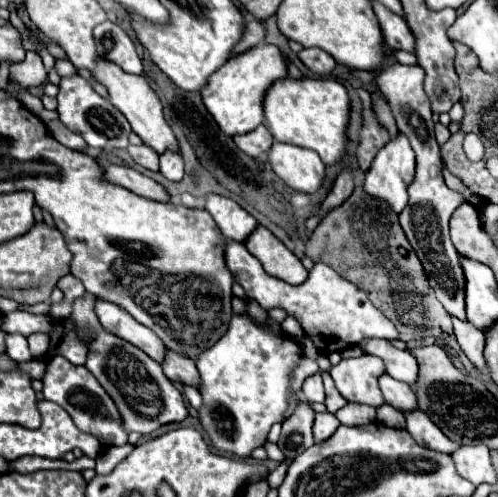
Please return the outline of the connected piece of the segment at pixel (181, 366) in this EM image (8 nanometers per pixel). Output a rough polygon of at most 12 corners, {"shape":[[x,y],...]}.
{"shape":[[166,349],[162,369],[174,383],[196,387],[196,365]]}

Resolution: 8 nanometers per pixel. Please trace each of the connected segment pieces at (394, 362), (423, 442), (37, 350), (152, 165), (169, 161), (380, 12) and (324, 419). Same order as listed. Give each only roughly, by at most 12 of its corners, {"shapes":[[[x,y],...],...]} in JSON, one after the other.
{"shapes":[[[384,339],[358,347],[384,361],[390,377],[412,385],[418,363],[410,351]],[[422,411],[406,415],[406,429],[420,447],[452,455],[450,441]],[[46,333],[28,337],[34,357],[42,357],[48,349],[50,337]],[[128,145],[128,153],[144,169],[158,171],[158,155],[148,145]],[[160,155],[160,173],[168,181],[184,177],[182,155]],[[372,1],[384,43],[390,49],[414,51],[406,21]],[[316,413],[314,441],[326,441],[340,421],[332,413]]]}

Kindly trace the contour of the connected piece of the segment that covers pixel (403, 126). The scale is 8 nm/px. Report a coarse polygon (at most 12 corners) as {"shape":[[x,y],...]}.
{"shape":[[388,65],[376,85],[416,153],[400,227],[444,309],[466,319],[466,277],[424,69]]}

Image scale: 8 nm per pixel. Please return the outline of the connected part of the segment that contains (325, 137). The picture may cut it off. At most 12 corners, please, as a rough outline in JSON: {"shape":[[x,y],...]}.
{"shape":[[286,77],[264,95],[272,137],[346,149],[350,97],[334,79]]}

